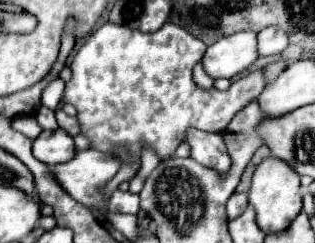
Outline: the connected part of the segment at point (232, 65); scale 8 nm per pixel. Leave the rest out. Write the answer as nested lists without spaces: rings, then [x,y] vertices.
[[[241,31],[229,37],[221,37],[207,47],[201,63],[209,77],[235,77],[257,59],[257,37],[255,31]]]

